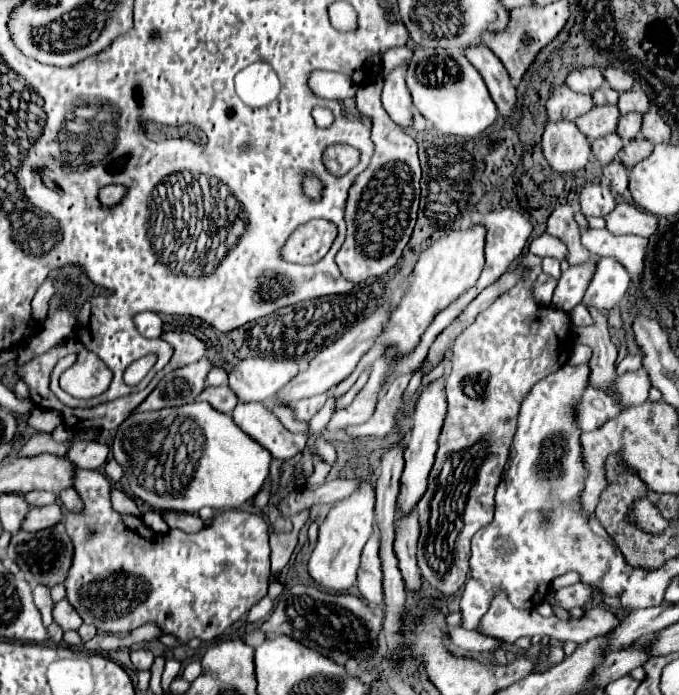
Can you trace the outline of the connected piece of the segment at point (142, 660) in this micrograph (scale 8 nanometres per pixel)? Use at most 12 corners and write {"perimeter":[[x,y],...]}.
{"perimeter":[[133,648],[137,670],[149,670],[155,656],[147,648]]}

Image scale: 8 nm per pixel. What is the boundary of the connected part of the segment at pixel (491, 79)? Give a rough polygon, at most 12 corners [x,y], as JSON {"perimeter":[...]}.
{"perimeter":[[483,44],[465,56],[481,72],[501,116],[517,108],[505,66]]}

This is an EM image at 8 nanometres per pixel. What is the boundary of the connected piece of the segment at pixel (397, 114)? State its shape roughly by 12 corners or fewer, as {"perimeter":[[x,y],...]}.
{"perimeter":[[405,66],[385,78],[383,108],[401,128],[415,112]]}

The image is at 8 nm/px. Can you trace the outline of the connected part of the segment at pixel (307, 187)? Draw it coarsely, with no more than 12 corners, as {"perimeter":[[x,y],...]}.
{"perimeter":[[315,176],[303,182],[303,194],[319,200],[323,184]]}

